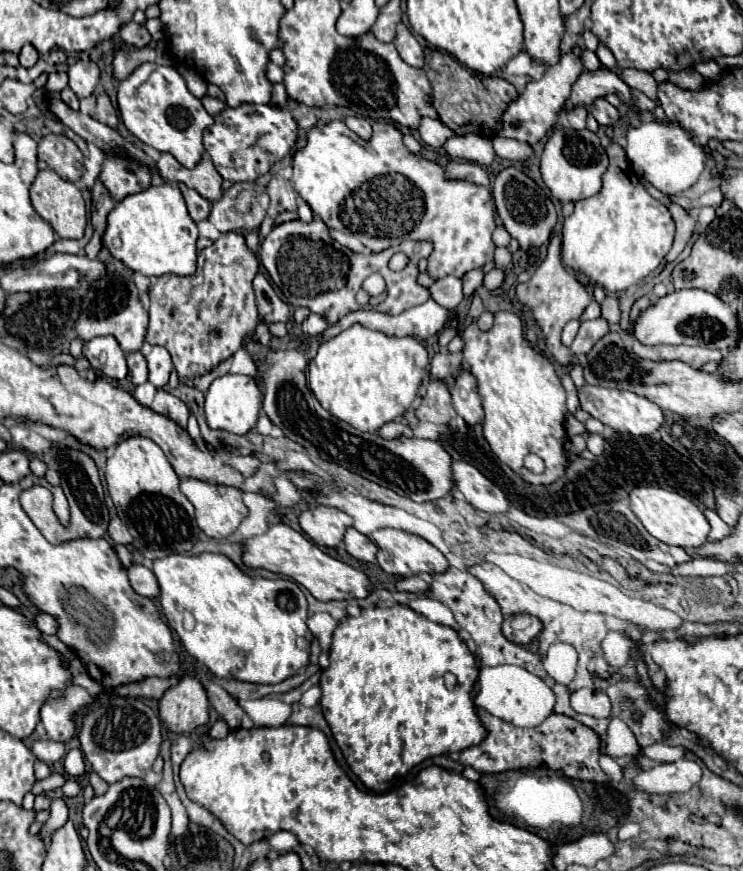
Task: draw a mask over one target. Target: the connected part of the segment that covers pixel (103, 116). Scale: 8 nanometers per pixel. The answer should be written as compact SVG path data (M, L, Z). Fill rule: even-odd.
M100 91L98 97L96 97L94 119L98 119L100 123L106 123L112 129L116 129L116 125L118 125L118 113L116 113L116 109L114 109L108 93L104 93L104 91Z

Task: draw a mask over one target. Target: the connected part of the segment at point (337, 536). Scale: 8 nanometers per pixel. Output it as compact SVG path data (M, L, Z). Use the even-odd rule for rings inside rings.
M316 505L300 513L300 525L306 535L324 547L338 547L344 539L346 529L352 525L350 515L330 505Z

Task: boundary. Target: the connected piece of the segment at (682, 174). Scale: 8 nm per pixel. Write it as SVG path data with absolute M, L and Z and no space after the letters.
M650 121L642 123L638 129L628 129L626 157L636 175L640 175L666 195L676 195L690 189L698 181L700 173L704 171L704 161L708 159L702 147L698 147L678 123L660 121Z

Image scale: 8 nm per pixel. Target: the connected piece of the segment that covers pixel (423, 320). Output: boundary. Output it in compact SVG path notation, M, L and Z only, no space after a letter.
M428 299L422 305L410 307L410 309L402 311L400 315L394 315L394 317L386 315L386 313L362 309L362 311L348 313L338 323L330 325L324 331L324 339L330 339L330 337L338 335L340 331L348 329L354 323L362 323L364 327L378 329L386 335L396 335L396 337L412 335L412 337L418 337L418 339L428 339L428 337L440 333L446 327L448 319L450 319L450 311L440 307L432 299Z

